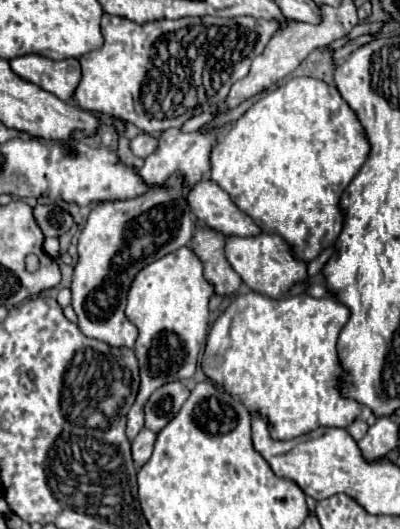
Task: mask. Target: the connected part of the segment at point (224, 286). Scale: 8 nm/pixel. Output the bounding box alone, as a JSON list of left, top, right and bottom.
[193,224,241,298]

